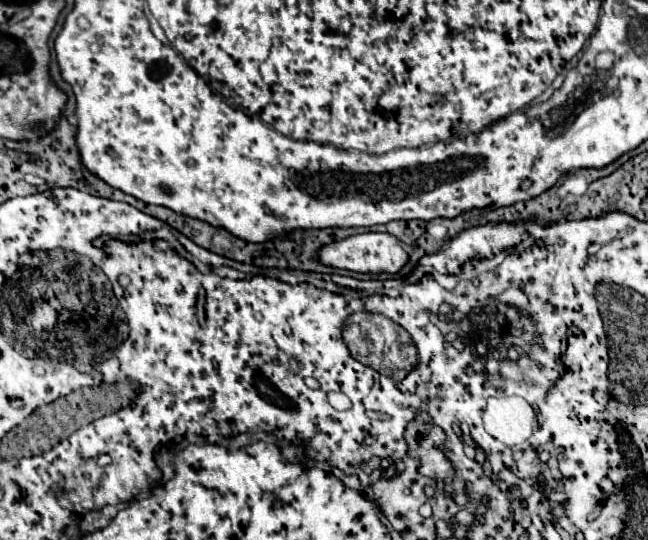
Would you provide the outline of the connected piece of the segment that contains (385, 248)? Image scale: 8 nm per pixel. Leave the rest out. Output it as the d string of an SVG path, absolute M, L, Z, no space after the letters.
M360 233L320 249L320 261L356 273L398 273L408 263L408 253L404 251L400 239L390 233Z

